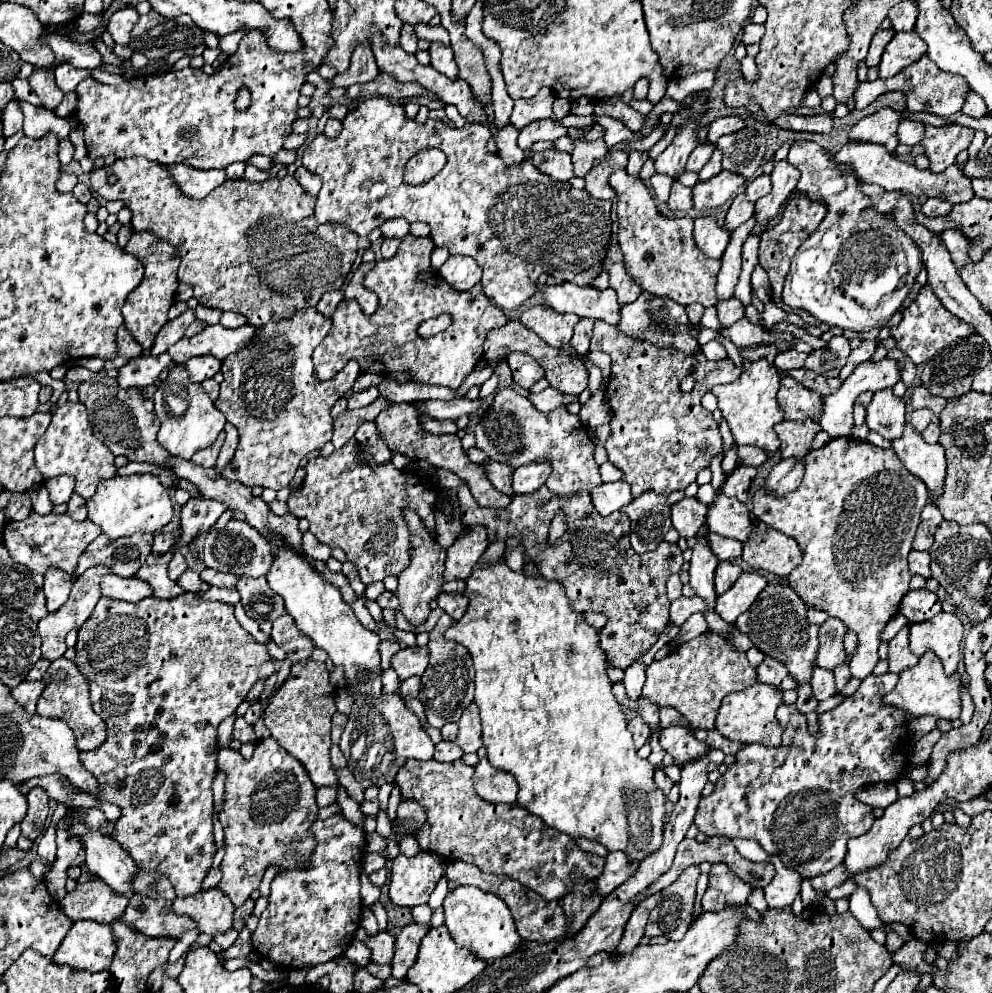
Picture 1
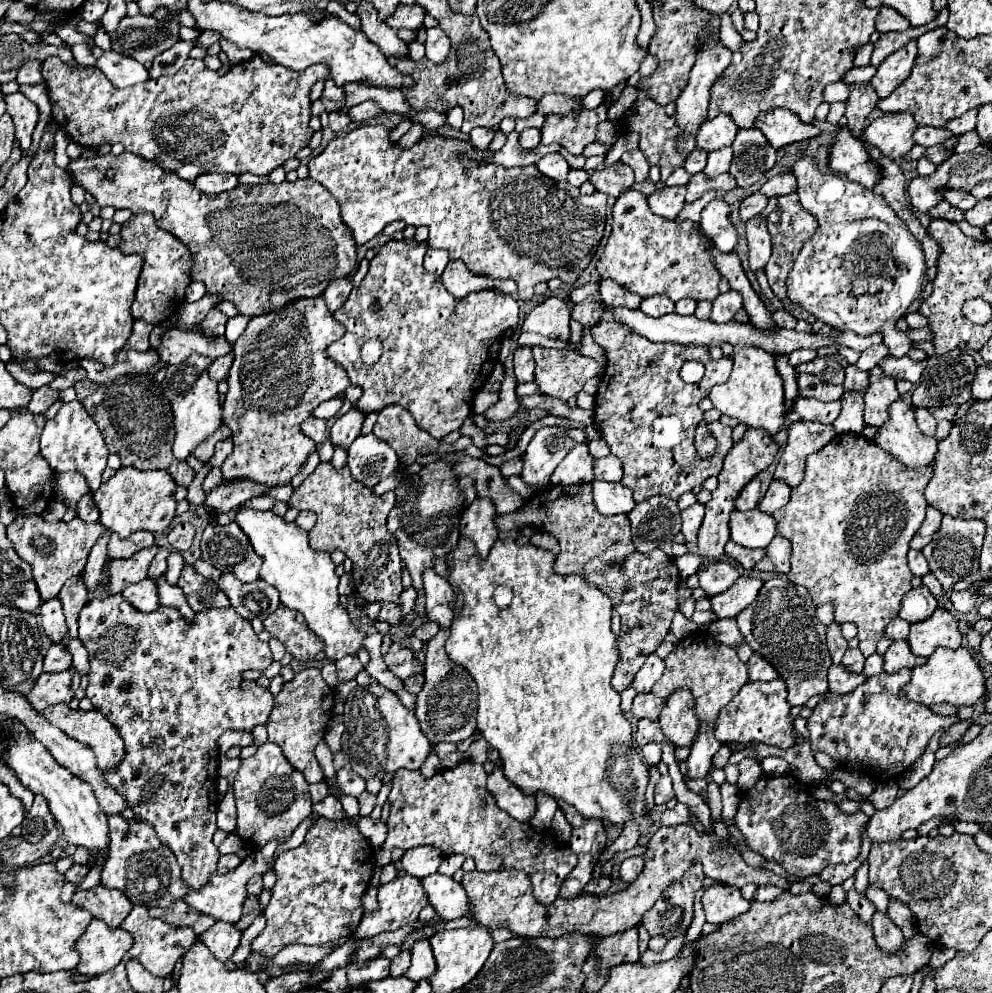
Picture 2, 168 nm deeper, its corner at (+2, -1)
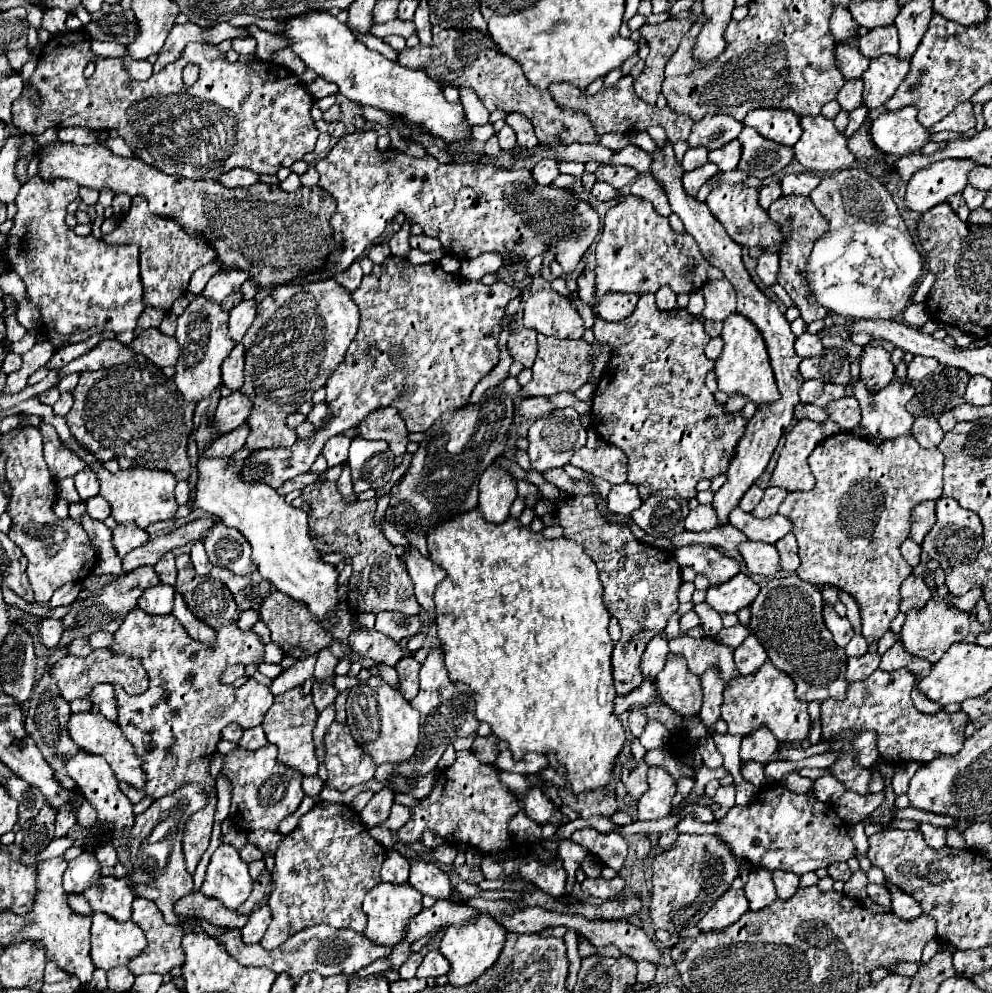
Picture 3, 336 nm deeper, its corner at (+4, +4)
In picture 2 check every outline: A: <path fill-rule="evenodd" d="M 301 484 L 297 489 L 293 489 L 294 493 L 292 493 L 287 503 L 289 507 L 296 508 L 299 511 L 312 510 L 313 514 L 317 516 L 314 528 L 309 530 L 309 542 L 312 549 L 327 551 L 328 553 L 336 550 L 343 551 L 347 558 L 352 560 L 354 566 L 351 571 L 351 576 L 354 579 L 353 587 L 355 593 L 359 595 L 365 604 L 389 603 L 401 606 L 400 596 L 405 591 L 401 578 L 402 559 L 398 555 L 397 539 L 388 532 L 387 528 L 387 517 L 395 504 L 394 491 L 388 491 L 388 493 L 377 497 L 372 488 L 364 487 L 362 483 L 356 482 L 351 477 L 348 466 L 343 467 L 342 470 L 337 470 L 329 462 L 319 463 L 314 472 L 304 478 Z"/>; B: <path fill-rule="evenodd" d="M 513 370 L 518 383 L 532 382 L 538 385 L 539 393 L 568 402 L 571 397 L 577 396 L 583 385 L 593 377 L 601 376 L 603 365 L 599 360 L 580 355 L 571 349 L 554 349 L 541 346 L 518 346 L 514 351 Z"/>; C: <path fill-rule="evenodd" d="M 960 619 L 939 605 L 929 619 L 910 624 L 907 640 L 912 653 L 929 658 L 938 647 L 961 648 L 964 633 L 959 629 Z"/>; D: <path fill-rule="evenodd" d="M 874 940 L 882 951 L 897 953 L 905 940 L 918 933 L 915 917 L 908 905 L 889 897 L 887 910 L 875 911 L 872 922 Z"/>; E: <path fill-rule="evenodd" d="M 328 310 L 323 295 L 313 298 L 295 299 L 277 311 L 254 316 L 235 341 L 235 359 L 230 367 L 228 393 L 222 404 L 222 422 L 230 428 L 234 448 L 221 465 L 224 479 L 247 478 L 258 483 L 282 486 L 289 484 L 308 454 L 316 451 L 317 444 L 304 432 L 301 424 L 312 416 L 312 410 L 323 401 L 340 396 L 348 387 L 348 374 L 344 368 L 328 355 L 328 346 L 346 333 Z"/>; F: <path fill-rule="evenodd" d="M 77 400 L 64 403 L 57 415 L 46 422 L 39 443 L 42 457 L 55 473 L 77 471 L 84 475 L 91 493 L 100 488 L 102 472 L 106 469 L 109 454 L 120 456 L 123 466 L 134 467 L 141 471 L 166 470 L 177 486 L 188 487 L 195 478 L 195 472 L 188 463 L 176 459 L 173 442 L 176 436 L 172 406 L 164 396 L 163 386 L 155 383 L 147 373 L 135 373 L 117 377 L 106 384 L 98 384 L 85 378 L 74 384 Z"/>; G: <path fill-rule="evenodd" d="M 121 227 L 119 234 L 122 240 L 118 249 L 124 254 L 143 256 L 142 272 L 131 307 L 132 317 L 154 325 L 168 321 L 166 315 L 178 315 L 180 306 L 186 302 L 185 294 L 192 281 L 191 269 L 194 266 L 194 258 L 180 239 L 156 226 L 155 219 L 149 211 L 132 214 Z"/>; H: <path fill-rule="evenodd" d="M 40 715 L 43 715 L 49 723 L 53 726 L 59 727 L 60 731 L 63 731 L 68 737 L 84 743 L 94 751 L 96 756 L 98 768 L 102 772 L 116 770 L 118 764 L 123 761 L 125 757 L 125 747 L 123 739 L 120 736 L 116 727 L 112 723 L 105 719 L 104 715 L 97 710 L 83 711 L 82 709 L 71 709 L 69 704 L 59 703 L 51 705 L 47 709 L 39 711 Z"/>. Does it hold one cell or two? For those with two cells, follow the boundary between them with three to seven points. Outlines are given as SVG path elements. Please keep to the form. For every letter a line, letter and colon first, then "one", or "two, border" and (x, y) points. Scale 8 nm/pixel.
A: one
B: two, border (531, 347), (534, 362), (533, 380)
C: one
D: two, border (887, 910), (887, 914), (901, 930), (905, 939)
E: one
F: two, border (76, 400), (83, 406), (97, 427), (109, 453)
G: one
H: one

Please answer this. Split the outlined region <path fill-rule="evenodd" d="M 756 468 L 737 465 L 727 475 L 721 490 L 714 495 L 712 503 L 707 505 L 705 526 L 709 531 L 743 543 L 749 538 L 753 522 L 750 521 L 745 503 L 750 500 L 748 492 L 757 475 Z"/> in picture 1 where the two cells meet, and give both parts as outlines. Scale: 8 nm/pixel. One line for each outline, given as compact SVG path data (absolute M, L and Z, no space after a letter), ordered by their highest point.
M737 465L734 470L727 475L721 488L721 494L728 497L737 498L742 503L750 500L749 489L757 475L757 467L749 465Z
M718 491L707 508L705 526L709 531L743 543L749 538L753 522L750 521L745 503Z

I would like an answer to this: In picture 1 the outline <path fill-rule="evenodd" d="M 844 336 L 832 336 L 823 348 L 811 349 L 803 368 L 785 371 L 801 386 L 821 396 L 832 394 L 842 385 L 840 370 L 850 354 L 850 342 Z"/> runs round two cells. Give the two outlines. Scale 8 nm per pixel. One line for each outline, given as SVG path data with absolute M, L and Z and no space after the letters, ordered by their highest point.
M832 336L823 348L811 349L807 354L804 368L814 370L826 378L839 377L850 354L850 342L844 336Z
M804 367L785 371L783 374L790 375L791 378L794 378L801 386L821 396L832 394L832 392L838 390L838 387L841 386L843 382L839 377L826 378L825 376L817 374L814 370L809 370Z

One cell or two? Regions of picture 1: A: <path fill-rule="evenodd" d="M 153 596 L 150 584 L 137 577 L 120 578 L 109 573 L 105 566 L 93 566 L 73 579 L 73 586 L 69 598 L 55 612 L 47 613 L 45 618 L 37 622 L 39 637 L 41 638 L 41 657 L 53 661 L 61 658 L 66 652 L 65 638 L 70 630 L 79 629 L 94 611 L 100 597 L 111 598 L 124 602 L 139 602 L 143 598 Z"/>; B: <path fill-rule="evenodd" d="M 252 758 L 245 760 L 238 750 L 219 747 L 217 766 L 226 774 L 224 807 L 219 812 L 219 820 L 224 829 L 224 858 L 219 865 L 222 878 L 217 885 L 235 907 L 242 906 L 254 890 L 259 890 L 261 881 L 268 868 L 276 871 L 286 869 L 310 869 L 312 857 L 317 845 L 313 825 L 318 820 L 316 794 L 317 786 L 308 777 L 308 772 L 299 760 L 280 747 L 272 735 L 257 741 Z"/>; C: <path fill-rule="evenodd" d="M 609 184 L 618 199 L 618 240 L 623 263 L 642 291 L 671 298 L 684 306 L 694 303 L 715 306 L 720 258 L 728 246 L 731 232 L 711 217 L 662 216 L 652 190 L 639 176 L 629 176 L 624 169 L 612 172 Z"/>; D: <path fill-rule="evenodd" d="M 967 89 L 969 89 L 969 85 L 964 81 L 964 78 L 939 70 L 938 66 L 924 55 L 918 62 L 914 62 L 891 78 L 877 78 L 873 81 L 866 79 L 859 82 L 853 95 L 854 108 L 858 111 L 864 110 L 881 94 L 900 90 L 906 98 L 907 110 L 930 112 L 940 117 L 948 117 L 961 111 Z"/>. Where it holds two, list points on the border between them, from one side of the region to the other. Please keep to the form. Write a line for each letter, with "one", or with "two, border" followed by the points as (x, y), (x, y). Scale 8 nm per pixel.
A: two, border (109, 573), (104, 574), (98, 582), (98, 592), (101, 596)
B: one
C: two, border (694, 219), (692, 225), (694, 244), (707, 257), (719, 259)
D: one

